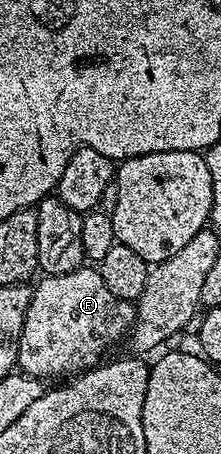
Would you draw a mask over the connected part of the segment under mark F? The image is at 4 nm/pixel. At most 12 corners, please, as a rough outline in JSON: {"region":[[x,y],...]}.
{"region":[[90,267],[34,285],[17,361],[96,367],[137,315]]}

